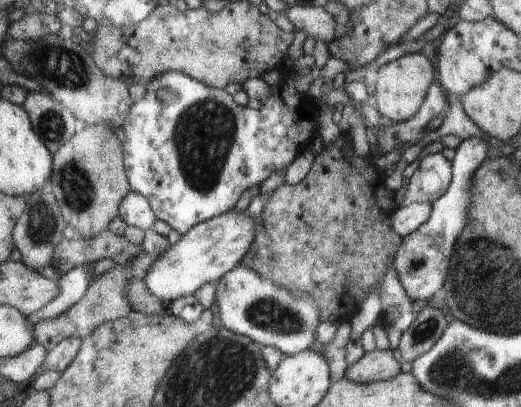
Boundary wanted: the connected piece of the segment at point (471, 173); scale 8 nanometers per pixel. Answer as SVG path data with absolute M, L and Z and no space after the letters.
M486 136L461 140L452 161L451 182L447 191L433 201L434 212L430 214L430 220L409 236L402 238L401 247L394 258L394 265L400 274L406 293L411 298L428 302L433 296L442 292L450 270L450 258L454 255L458 238L466 229L470 219L470 209L474 201L474 177L491 156L490 154L491 147L486 141Z

